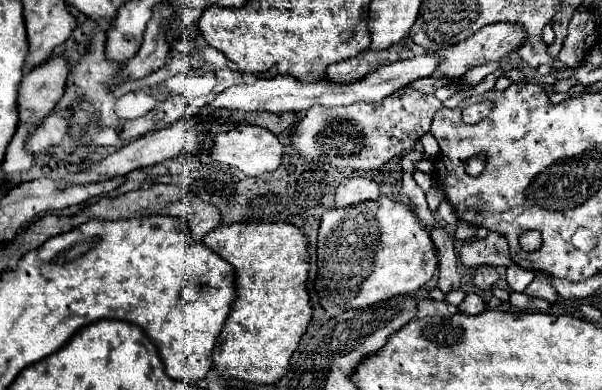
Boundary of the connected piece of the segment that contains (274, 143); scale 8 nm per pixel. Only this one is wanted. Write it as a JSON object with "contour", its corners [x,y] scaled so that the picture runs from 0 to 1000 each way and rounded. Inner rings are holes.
{"contour":[[[395,315],[385,336],[362,341],[355,351],[355,377],[349,387],[352,413],[385,423],[415,454],[458,438],[468,423],[468,403],[472,403],[472,372],[462,362],[462,351],[439,326],[415,321],[415,315]]]}

